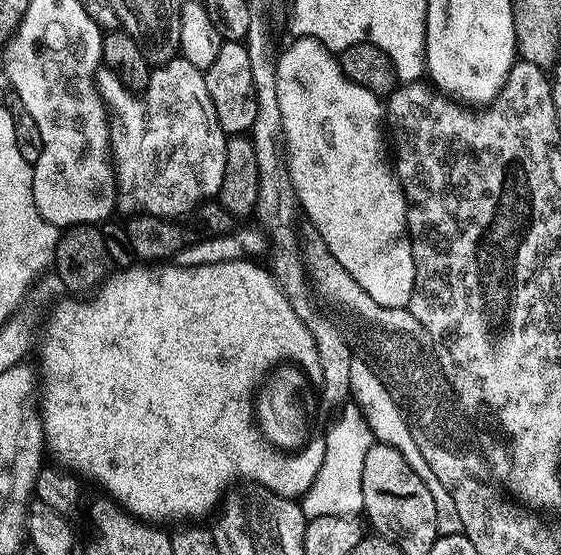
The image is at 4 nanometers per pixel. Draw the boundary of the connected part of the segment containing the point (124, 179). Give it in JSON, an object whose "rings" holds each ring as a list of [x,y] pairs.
{"rings":[[[177,56],[166,65],[152,69],[147,89],[136,96],[110,70],[100,65],[95,74],[95,87],[103,97],[109,111],[111,147],[110,157],[115,168],[115,197],[118,213],[123,216],[152,214],[155,218],[179,220],[182,214],[195,210],[208,200],[214,199],[225,176],[225,148],[228,135],[223,133],[209,100],[209,88],[205,88],[204,71],[198,70],[189,60]]]}

